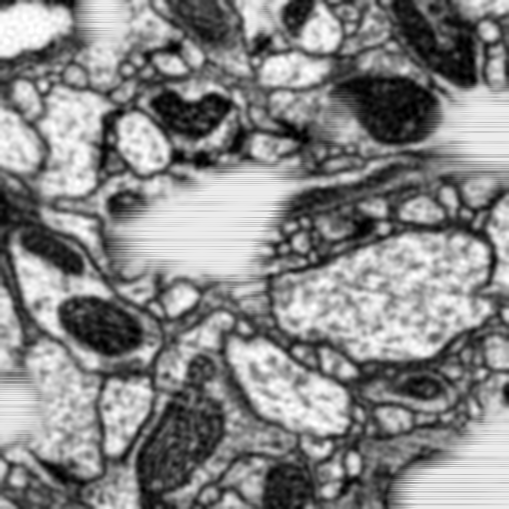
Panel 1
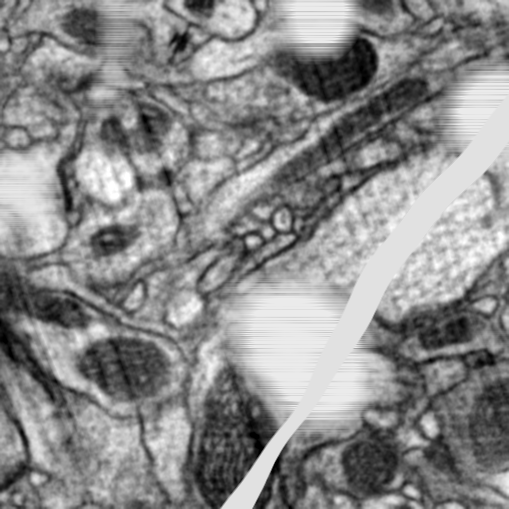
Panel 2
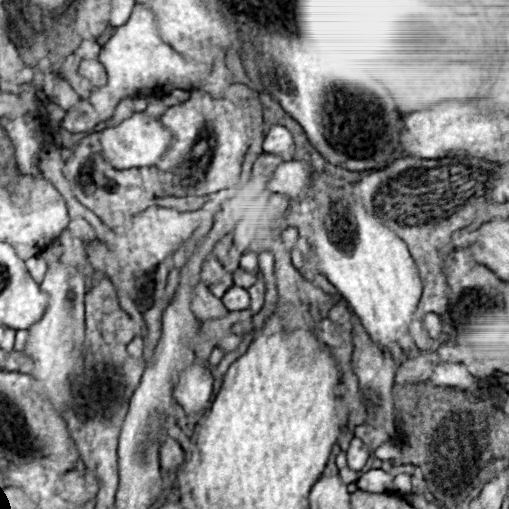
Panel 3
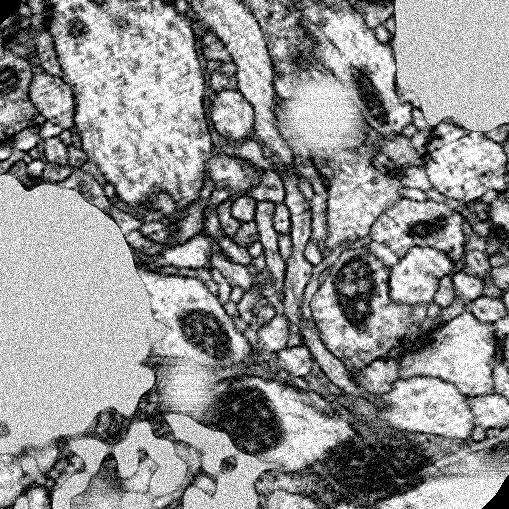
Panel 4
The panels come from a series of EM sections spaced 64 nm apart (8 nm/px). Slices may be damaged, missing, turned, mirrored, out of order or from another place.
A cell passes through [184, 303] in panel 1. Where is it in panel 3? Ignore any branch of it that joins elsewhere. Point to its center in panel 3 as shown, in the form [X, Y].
[290, 178]

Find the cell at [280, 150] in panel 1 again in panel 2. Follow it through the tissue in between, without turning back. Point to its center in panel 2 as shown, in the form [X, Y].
[207, 144]

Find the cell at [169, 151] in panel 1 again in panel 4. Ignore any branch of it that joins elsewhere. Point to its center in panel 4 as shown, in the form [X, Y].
[414, 280]

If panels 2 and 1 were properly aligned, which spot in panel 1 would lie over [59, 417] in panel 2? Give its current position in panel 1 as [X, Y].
[24, 352]

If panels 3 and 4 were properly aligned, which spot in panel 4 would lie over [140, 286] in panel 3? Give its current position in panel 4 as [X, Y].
[328, 164]

